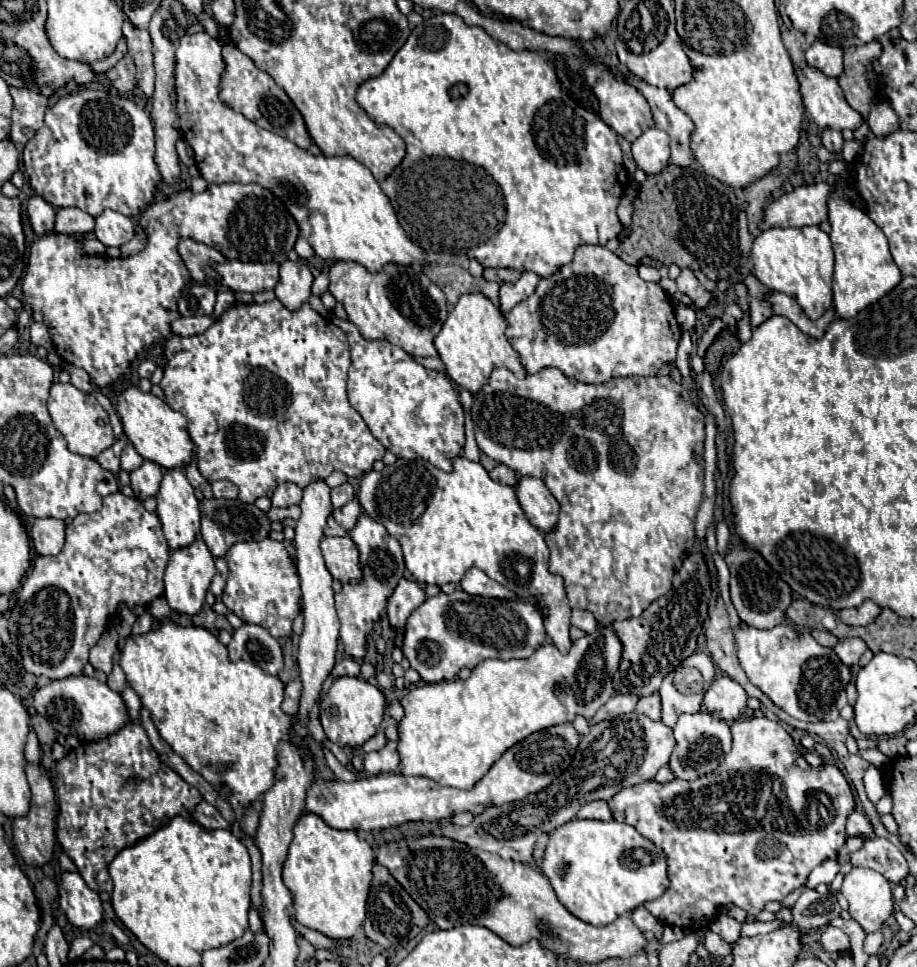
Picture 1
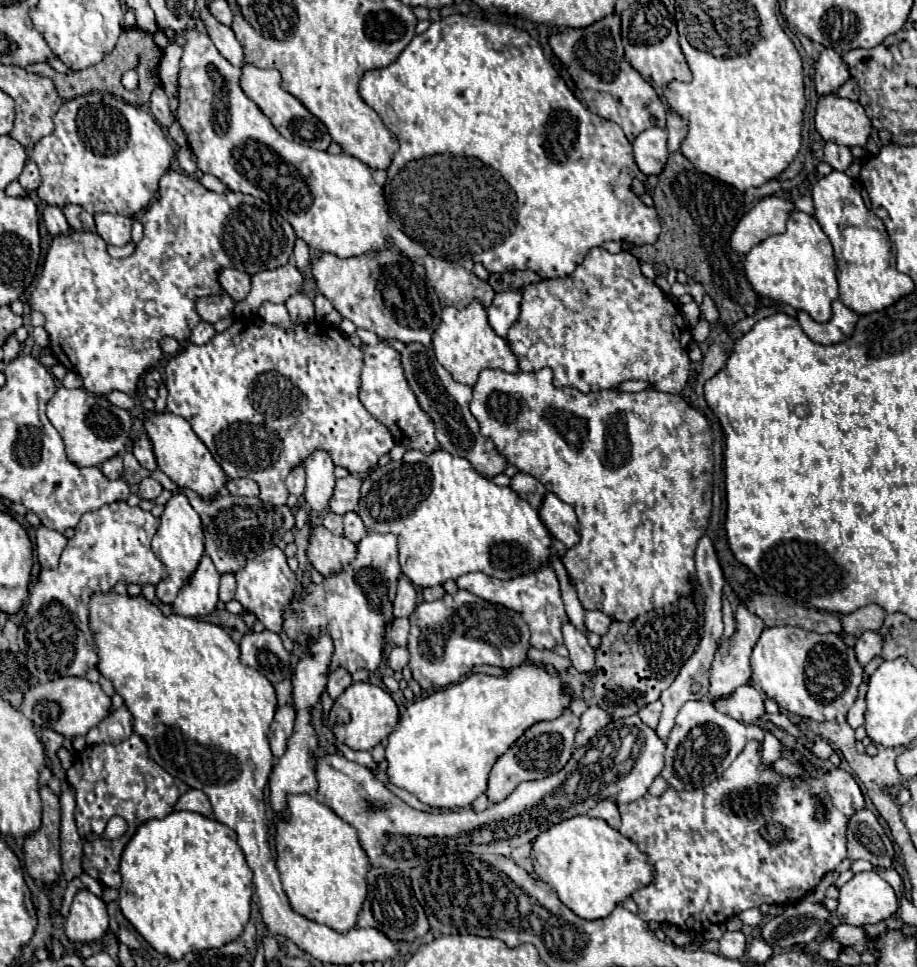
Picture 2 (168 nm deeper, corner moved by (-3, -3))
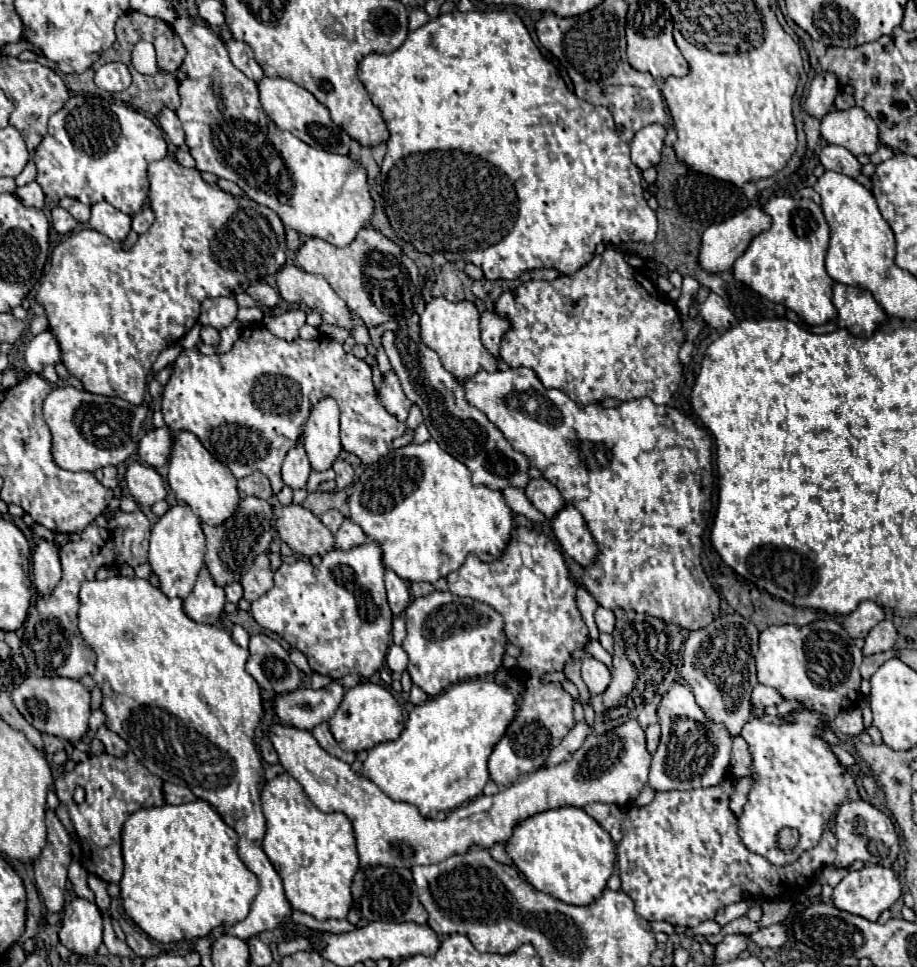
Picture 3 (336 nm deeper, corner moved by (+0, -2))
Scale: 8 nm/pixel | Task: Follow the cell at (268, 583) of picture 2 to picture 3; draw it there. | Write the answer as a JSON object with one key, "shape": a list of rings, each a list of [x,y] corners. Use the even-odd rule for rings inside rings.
{"shape":[[[261,553],[251,565],[251,569],[245,573],[245,577],[241,577],[241,587],[245,591],[243,597],[249,603],[253,603],[257,597],[261,597],[265,591],[273,587],[273,569],[267,553]]]}

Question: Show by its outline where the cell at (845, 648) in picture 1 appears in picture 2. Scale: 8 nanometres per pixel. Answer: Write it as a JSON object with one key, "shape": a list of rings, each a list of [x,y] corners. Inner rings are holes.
{"shape":[[[864,632],[858,638],[854,650],[856,650],[858,662],[862,666],[866,666],[874,656],[878,656],[882,652],[882,636],[880,636],[880,632]]]}

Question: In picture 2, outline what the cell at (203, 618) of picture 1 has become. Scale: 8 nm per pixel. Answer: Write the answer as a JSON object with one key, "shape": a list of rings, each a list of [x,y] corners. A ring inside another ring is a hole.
{"shape":[[[216,610],[210,614],[210,622],[222,626],[222,628],[236,628],[242,634],[248,634],[250,628],[244,624],[244,620],[238,614],[230,614],[226,610]]]}

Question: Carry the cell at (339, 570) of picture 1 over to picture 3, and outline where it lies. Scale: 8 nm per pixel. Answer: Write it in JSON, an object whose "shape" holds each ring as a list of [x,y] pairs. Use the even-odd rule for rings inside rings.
{"shape":[[[275,503],[273,509],[277,515],[279,539],[283,539],[293,553],[311,559],[315,555],[323,557],[335,549],[333,533],[329,533],[329,529],[311,511],[301,505],[283,507],[281,503]]]}

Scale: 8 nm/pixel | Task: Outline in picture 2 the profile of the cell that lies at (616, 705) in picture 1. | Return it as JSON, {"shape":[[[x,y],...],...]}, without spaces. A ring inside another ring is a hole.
{"shape":[[[590,704],[588,710],[580,716],[580,728],[576,732],[576,740],[574,740],[574,746],[576,748],[582,748],[590,742],[592,736],[596,736],[596,732],[600,728],[604,728],[606,724],[610,722],[608,718],[608,712],[600,710],[596,704]]]}

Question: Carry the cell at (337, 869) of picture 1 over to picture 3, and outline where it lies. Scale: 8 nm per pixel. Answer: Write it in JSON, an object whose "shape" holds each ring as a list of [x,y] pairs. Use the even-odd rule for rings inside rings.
{"shape":[[[287,773],[265,783],[261,789],[261,807],[267,819],[263,851],[283,879],[291,907],[319,921],[345,919],[353,903],[351,883],[359,869],[351,821],[343,813],[319,811],[305,797],[301,785]]]}

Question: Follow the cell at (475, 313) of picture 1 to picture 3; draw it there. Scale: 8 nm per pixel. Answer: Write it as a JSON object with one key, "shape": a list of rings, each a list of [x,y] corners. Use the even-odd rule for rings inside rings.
{"shape":[[[437,297],[431,303],[427,303],[423,315],[421,315],[421,339],[427,347],[431,347],[439,357],[443,367],[455,375],[459,381],[467,381],[473,377],[479,369],[485,371],[499,371],[499,359],[493,357],[479,333],[479,311],[473,303],[461,301],[461,303],[451,303],[445,297]]]}

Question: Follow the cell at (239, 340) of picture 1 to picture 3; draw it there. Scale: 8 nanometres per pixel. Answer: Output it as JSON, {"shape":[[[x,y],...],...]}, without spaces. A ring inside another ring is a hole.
{"shape":[[[249,325],[249,327],[245,327],[245,329],[241,331],[239,339],[235,341],[233,349],[227,351],[227,353],[221,353],[221,355],[219,355],[219,353],[215,353],[215,355],[203,355],[199,349],[183,349],[183,351],[179,353],[179,357],[175,359],[175,363],[173,363],[173,375],[169,377],[169,381],[167,381],[167,385],[165,385],[165,389],[163,389],[163,417],[165,417],[165,423],[171,427],[171,431],[179,431],[179,429],[183,427],[183,429],[195,433],[195,435],[199,437],[199,441],[203,443],[203,447],[205,447],[217,461],[221,461],[223,465],[227,465],[237,479],[247,477],[247,475],[251,475],[253,471],[265,473],[265,475],[269,477],[269,481],[271,481],[273,497],[277,497],[277,493],[283,489],[283,481],[281,481],[281,461],[285,459],[285,453],[287,453],[289,449],[293,449],[293,445],[297,445],[297,441],[299,441],[299,437],[301,437],[301,433],[303,433],[303,429],[305,429],[305,421],[307,421],[307,417],[309,417],[309,413],[311,413],[311,409],[313,409],[313,405],[317,405],[317,401],[321,401],[321,399],[325,399],[325,397],[333,397],[333,399],[337,401],[339,411],[341,411],[341,445],[343,445],[343,449],[345,449],[347,453],[357,455],[357,457],[359,457],[363,463],[367,463],[367,465],[379,461],[385,453],[389,453],[389,443],[391,443],[395,437],[401,437],[401,435],[405,433],[405,423],[401,423],[401,421],[397,421],[393,415],[389,415],[389,413],[381,407],[381,403],[377,401],[377,397],[375,397],[375,387],[373,387],[373,381],[371,381],[371,367],[369,367],[363,359],[355,357],[353,353],[347,353],[347,351],[343,349],[343,345],[341,345],[339,341],[331,339],[331,337],[319,337],[319,339],[313,339],[313,341],[303,341],[303,339],[285,341],[285,339],[273,335],[265,325]]]}

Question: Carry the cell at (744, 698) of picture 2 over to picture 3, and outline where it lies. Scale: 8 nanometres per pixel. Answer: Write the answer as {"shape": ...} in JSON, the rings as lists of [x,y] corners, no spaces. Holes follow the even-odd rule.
{"shape":[[[757,685],[755,689],[753,689],[753,693],[751,693],[751,705],[753,705],[753,709],[765,709],[765,707],[769,707],[769,705],[777,705],[777,703],[781,703],[783,699],[781,699],[781,695],[777,693],[777,689],[773,689],[773,687],[767,687],[767,685]]]}

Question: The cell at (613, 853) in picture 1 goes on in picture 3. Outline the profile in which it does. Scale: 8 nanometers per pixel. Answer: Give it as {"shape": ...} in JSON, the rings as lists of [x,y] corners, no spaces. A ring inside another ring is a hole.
{"shape":[[[579,807],[551,809],[519,823],[507,843],[507,853],[535,889],[569,905],[591,905],[597,901],[615,871],[613,839]]]}

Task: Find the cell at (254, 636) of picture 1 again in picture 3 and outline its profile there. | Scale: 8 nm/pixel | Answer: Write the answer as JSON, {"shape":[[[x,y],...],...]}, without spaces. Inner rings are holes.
{"shape":[[[263,633],[251,635],[247,673],[261,689],[275,693],[295,691],[301,683],[301,671],[291,663],[289,653]]]}

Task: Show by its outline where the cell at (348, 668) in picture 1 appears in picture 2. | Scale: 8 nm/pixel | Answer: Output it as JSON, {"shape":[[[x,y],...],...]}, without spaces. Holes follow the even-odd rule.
{"shape":[[[334,670],[328,676],[328,684],[326,684],[326,692],[332,700],[336,700],[348,686],[352,684],[352,676],[346,670]]]}

